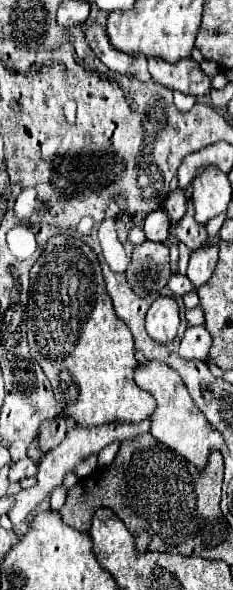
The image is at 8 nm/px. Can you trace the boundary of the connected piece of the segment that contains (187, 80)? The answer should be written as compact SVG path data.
M150 57L148 71L150 71L152 81L156 81L172 91L180 91L184 95L204 97L212 91L212 79L208 75L204 75L200 65L190 57L182 59L176 65L166 63L164 59Z

